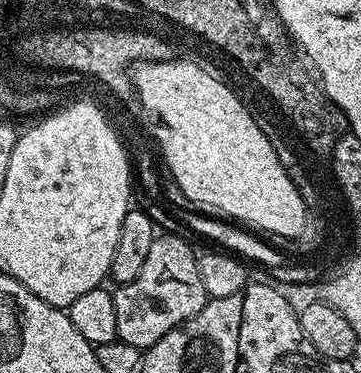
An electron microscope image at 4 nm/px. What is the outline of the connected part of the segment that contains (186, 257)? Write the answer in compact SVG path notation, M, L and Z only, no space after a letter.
M172 233L166 234L165 237L164 234L158 235L154 239L146 255L146 263L142 263L142 271L138 271L138 275L130 283L119 286L112 293L112 298L114 299L114 319L118 319L117 338L141 351L158 343L162 335L174 331L183 321L189 321L194 315L198 315L198 311L202 311L202 307L210 300L206 287L202 287L197 250L192 250L182 238L175 237Z

